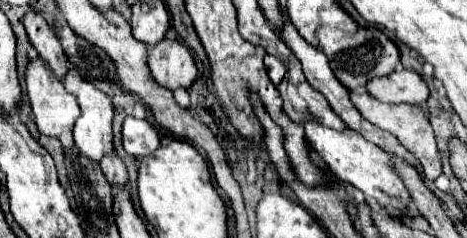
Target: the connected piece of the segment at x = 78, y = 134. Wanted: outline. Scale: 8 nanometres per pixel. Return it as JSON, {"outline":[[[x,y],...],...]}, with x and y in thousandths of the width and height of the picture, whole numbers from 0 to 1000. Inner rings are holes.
{"outline":[[[156,294],[143,303],[143,328],[135,328],[135,353],[139,353],[139,370],[165,412],[169,454],[173,454],[173,487],[165,496],[161,538],[156,538],[161,613],[165,613],[165,630],[169,630],[182,664],[191,664],[199,689],[212,689],[225,647],[242,647],[242,563],[238,563],[242,437],[238,437],[238,420],[229,412],[229,395],[221,395],[216,378],[208,378],[203,361],[186,353],[186,345],[178,345],[178,336],[169,328],[169,311],[156,303]]]}

